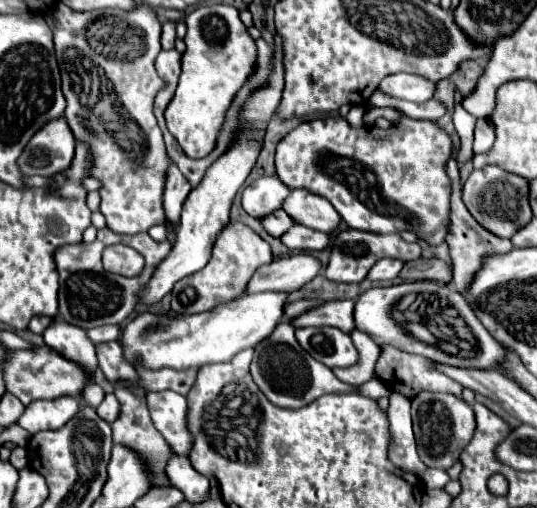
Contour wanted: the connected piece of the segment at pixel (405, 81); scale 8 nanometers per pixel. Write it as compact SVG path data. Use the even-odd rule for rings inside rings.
M395 73L381 81L379 89L385 95L391 95L395 99L405 99L413 103L425 103L433 97L435 83L429 83L427 79L421 79L419 75L409 73Z

